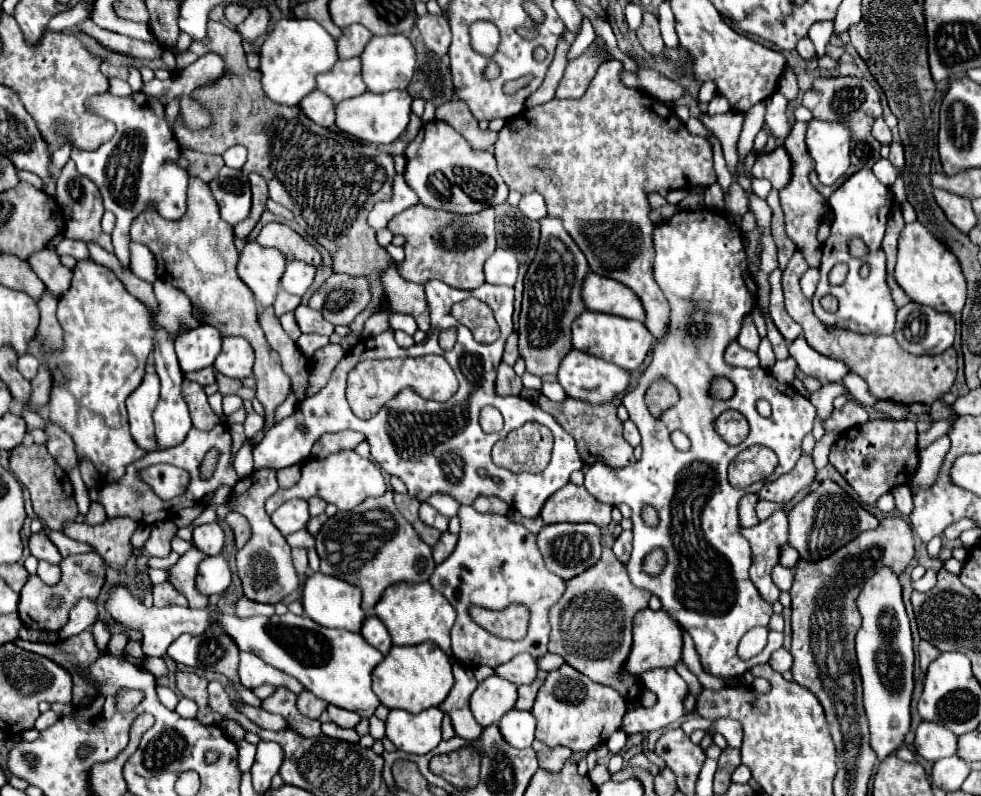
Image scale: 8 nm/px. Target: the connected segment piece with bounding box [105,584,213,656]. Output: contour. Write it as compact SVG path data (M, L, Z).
M115 584L109 588L109 598L105 600L105 608L109 610L111 618L131 630L139 630L143 636L143 652L145 656L165 656L169 644L177 640L181 634L201 634L207 630L213 610L203 608L203 610L191 610L191 608L181 608L181 606L165 606L165 608L147 608L143 606L125 584Z

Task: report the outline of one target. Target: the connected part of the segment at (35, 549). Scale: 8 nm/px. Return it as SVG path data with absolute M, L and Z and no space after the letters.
M43 532L33 534L33 536L29 538L29 550L31 550L31 554L33 554L37 560L47 560L47 562L51 562L51 564L59 564L59 562L61 562L59 550L53 546L53 542L51 542Z

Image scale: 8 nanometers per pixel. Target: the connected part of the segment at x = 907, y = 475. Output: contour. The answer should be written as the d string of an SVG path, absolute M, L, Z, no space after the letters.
M877 418L857 428L843 430L829 454L829 462L855 488L863 502L875 504L883 492L899 484L907 484L915 476L919 464L915 422L913 420L895 422L889 418Z

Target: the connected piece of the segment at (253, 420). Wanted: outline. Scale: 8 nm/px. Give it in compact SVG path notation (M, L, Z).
M247 402L245 404L245 412L247 412L247 418L245 418L245 436L247 438L251 438L255 432L259 432L261 428L263 428L263 424L265 424L265 418L263 416L259 416L255 410L253 410L253 406Z

